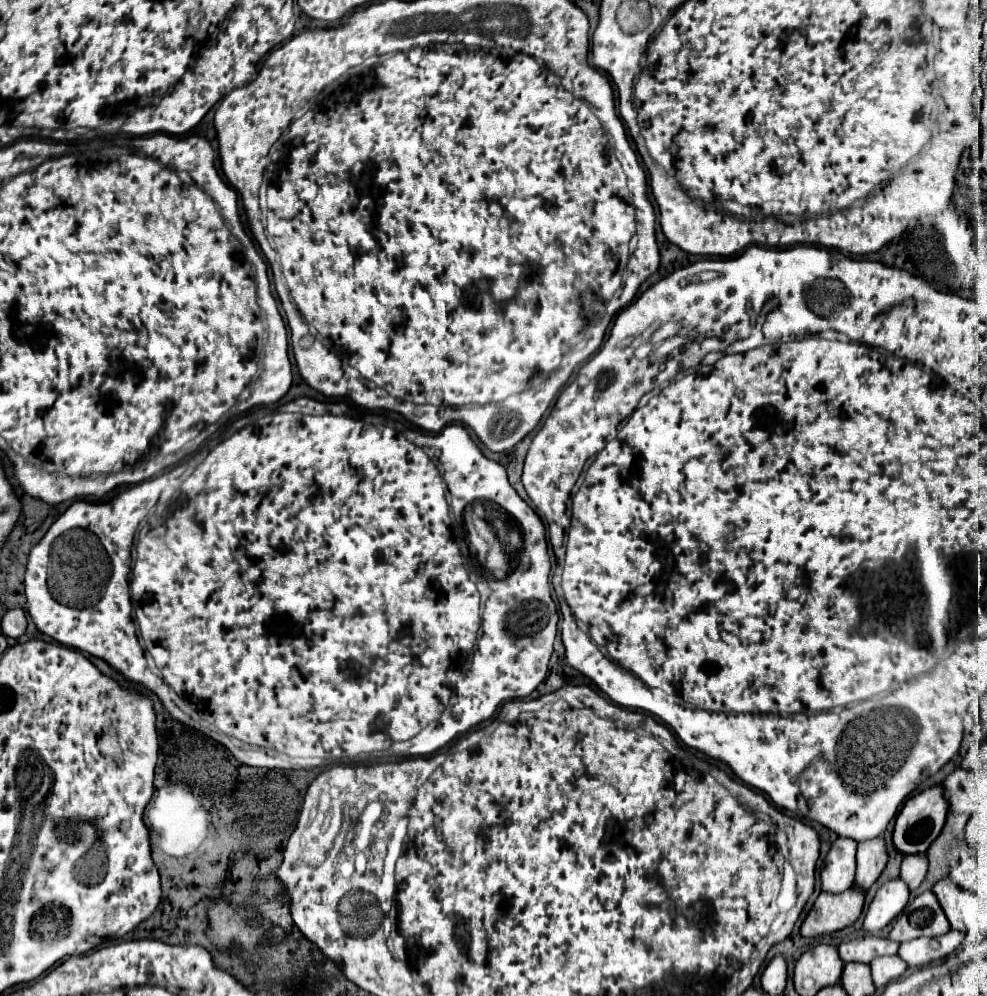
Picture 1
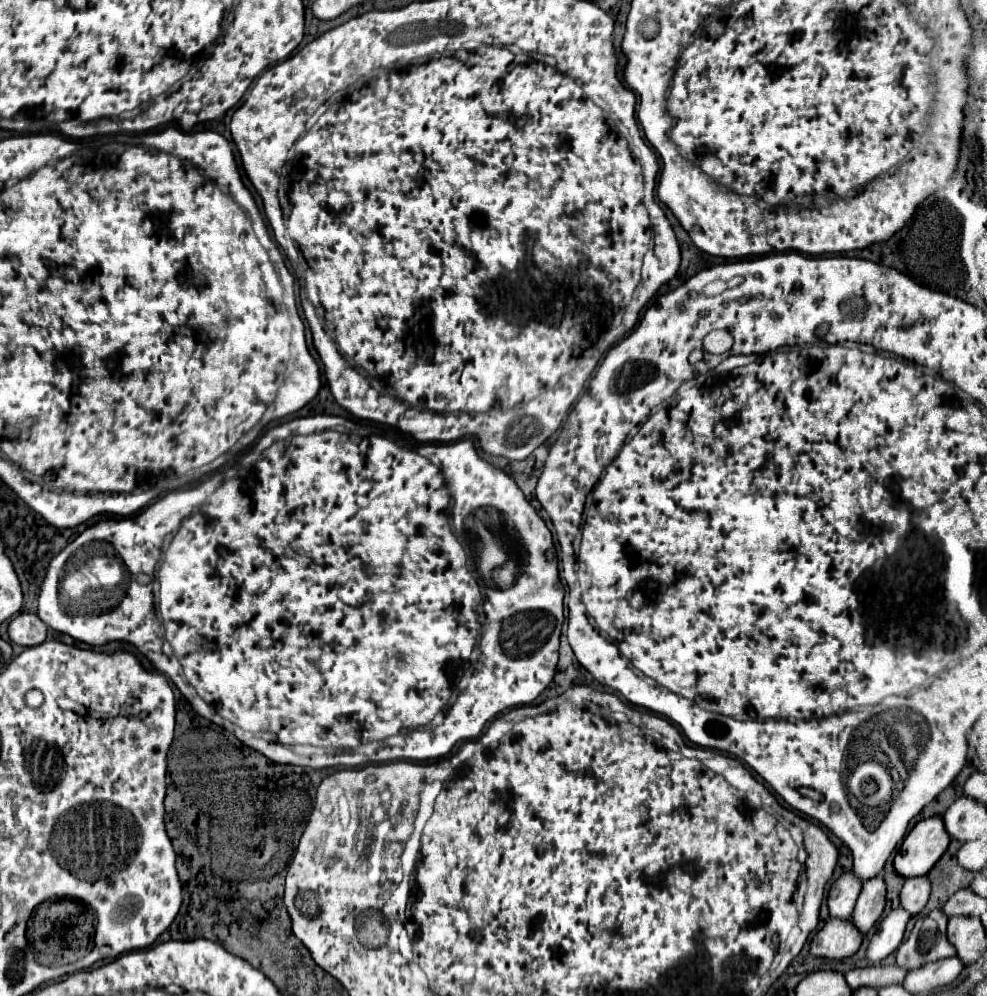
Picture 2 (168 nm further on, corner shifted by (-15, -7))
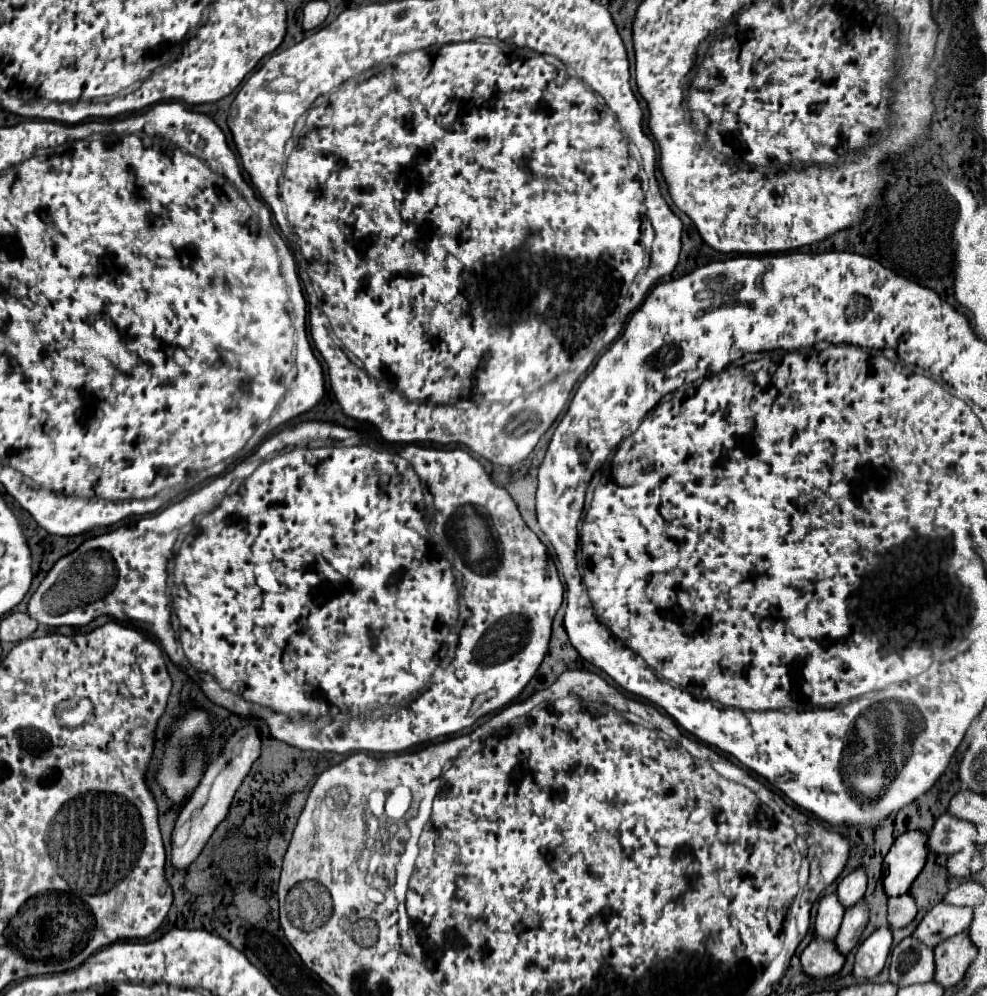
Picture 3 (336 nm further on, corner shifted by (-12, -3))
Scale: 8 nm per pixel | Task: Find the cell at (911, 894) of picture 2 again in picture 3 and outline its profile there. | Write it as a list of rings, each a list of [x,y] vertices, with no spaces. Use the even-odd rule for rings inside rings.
[[[912,895],[888,899],[888,925],[890,929],[902,929],[916,917],[916,901]]]

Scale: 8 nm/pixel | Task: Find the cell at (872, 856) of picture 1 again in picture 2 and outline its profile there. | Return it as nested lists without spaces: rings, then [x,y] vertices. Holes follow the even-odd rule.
[[[881,875],[871,877],[867,883],[863,883],[863,891],[857,899],[855,911],[853,911],[853,923],[861,933],[867,933],[877,919],[881,917],[885,909],[885,895],[887,895],[887,885]]]

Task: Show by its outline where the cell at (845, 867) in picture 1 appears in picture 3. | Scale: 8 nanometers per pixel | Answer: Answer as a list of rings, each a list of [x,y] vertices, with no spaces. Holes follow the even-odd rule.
[[[824,895],[820,899],[820,907],[818,907],[818,915],[816,915],[816,923],[814,923],[814,939],[822,939],[822,941],[832,941],[840,929],[844,917],[844,909],[838,903],[836,895]]]

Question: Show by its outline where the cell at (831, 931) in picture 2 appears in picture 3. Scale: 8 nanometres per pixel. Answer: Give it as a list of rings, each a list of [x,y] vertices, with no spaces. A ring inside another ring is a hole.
[[[812,941],[802,951],[800,959],[802,971],[814,979],[836,975],[844,965],[844,957],[836,951],[836,945],[832,941]]]

